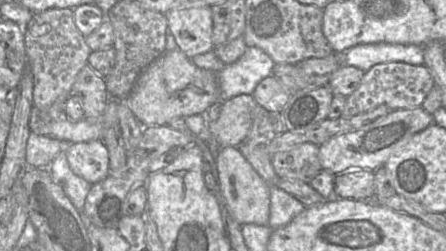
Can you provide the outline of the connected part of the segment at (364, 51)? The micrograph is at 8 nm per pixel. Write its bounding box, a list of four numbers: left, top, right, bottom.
[343,43,424,72]

